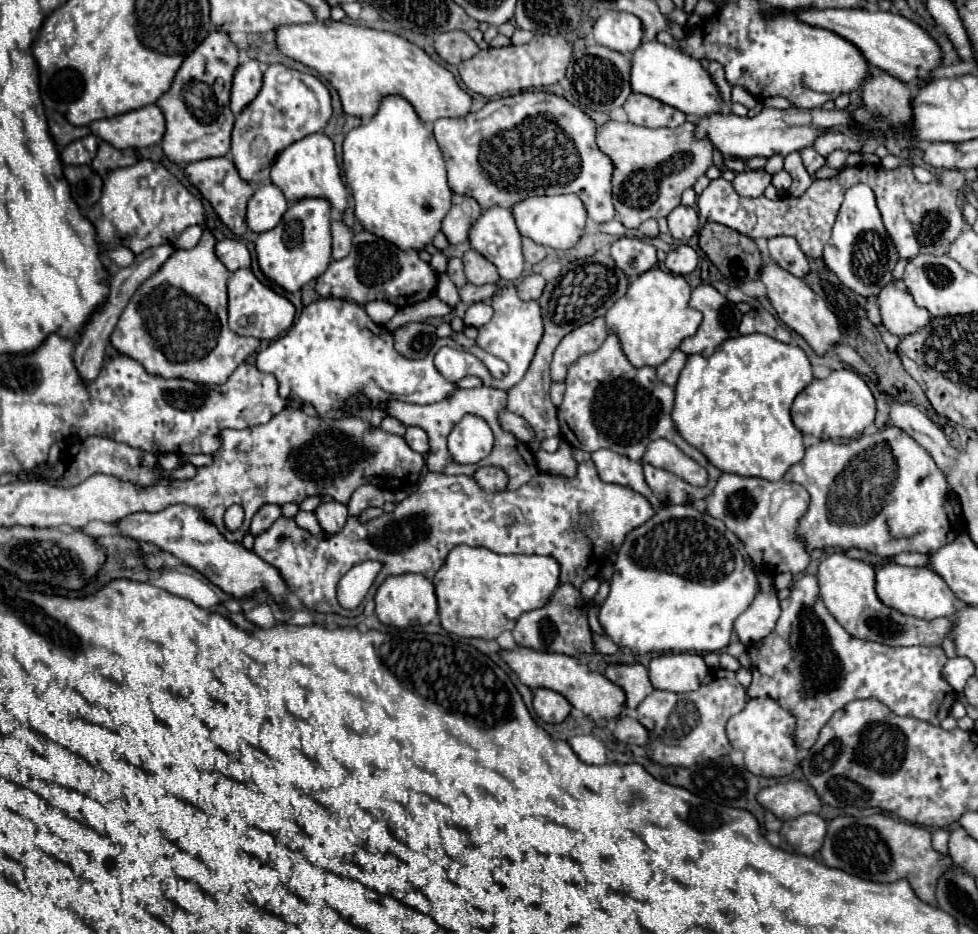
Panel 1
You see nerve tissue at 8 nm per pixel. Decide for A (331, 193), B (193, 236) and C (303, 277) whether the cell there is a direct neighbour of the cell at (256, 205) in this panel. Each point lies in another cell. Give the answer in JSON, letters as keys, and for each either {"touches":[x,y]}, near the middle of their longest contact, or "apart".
{"A":{"touches":[279,189]},"B":"apart","C":{"touches":[277,222]}}

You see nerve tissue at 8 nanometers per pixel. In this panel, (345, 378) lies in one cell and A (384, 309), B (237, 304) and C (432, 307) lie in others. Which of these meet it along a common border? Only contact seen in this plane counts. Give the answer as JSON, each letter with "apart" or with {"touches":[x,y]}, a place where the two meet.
{"A":{"touches":[371,318]},"B":{"touches":[281,334]},"C":{"touches":[387,329]}}

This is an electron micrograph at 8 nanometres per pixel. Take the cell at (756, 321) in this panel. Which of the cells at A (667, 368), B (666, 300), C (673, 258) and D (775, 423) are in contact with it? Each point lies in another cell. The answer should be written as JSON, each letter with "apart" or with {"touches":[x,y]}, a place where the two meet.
{"A":"apart","B":"apart","C":"apart","D":{"touches":[766,335]}}

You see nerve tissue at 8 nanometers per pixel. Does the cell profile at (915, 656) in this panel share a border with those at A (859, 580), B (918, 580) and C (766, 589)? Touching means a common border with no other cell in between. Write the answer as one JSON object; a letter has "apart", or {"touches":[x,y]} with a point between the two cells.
{"A":{"touches":[856,635]},"B":"apart","C":{"touches":[773,630]}}

